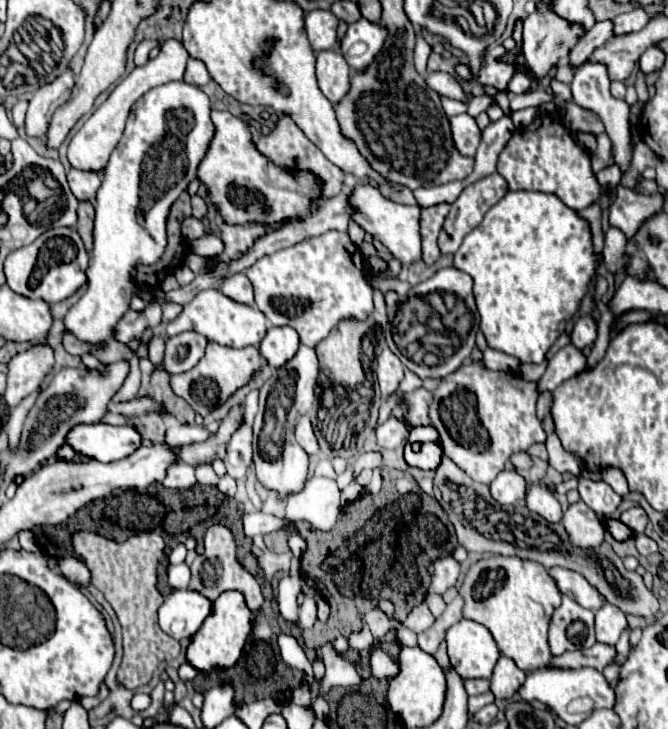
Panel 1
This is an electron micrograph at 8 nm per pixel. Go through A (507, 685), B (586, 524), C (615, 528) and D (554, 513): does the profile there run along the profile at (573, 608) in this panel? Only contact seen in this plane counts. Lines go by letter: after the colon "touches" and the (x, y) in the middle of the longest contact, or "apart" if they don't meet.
A: apart
B: apart
C: apart
D: apart

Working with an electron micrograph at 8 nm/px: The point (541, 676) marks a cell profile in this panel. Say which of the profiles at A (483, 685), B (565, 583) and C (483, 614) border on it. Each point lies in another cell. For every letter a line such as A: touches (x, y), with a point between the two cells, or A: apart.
A: apart
B: apart
C: touches (538, 668)

